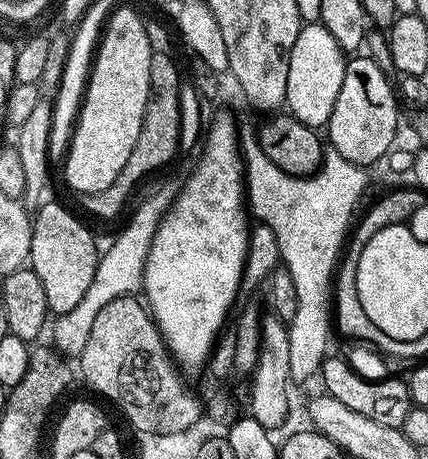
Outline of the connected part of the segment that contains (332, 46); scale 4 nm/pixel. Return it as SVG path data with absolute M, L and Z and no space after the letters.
M319 23L302 24L299 35L295 39L295 47L291 47L291 59L287 67L285 105L295 119L316 130L328 126L331 111L335 111L335 99L339 99L339 87L343 87L346 60L347 54L339 47L339 43L335 43L335 38L331 36L331 31L327 31L327 27Z

